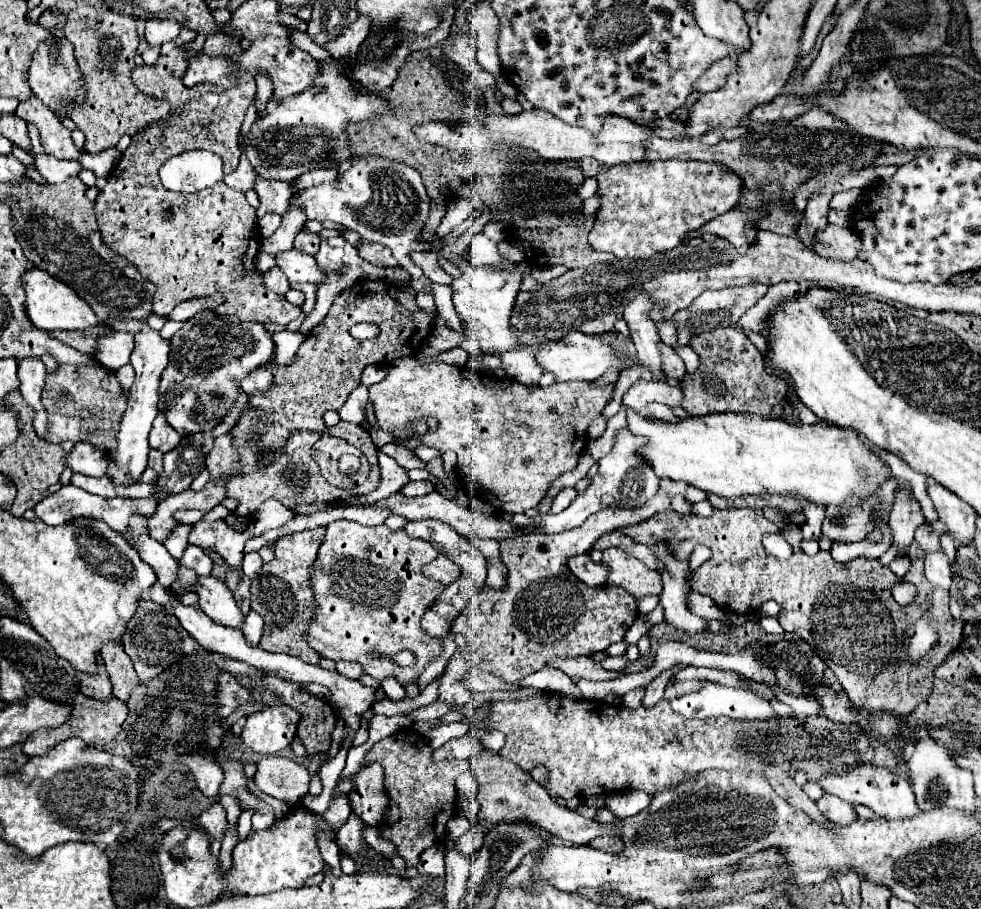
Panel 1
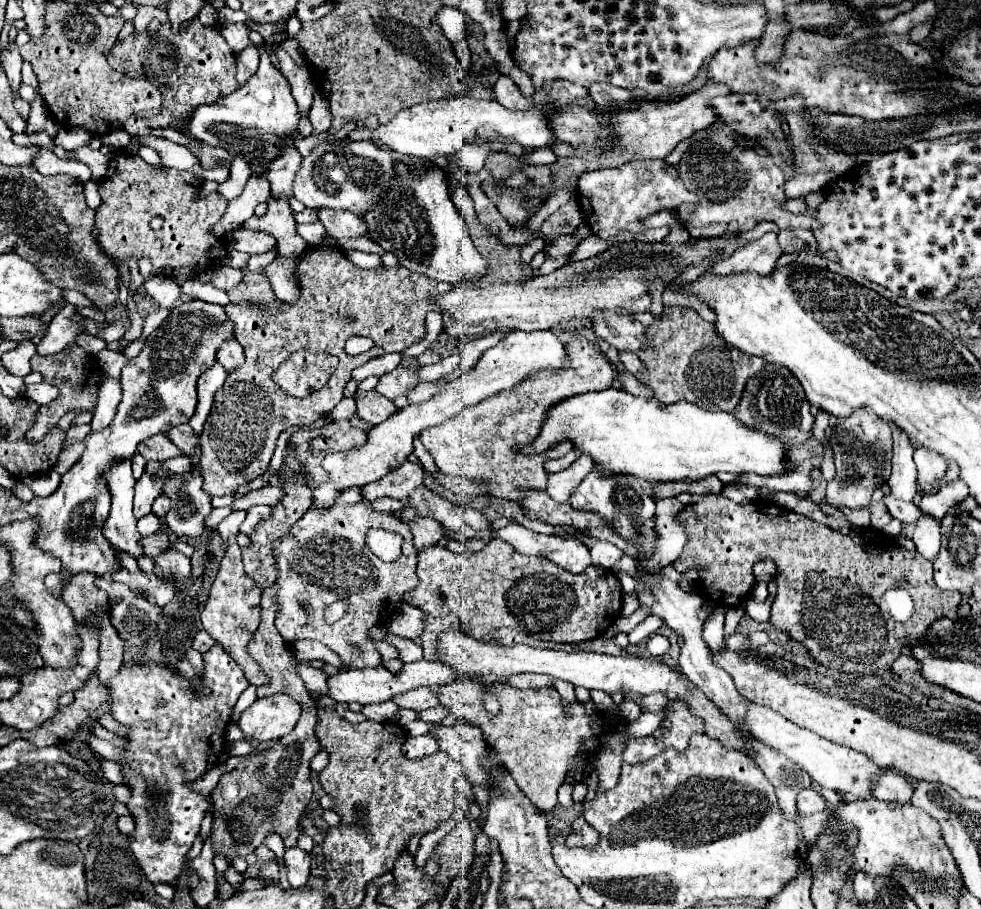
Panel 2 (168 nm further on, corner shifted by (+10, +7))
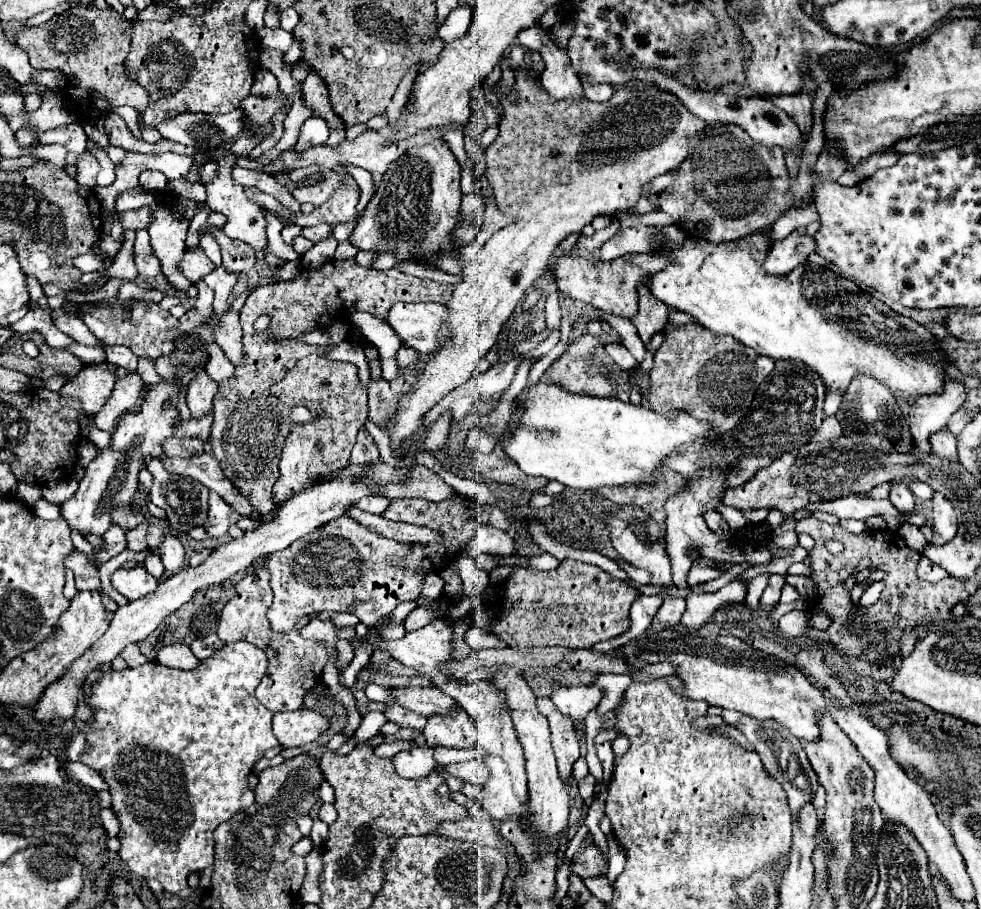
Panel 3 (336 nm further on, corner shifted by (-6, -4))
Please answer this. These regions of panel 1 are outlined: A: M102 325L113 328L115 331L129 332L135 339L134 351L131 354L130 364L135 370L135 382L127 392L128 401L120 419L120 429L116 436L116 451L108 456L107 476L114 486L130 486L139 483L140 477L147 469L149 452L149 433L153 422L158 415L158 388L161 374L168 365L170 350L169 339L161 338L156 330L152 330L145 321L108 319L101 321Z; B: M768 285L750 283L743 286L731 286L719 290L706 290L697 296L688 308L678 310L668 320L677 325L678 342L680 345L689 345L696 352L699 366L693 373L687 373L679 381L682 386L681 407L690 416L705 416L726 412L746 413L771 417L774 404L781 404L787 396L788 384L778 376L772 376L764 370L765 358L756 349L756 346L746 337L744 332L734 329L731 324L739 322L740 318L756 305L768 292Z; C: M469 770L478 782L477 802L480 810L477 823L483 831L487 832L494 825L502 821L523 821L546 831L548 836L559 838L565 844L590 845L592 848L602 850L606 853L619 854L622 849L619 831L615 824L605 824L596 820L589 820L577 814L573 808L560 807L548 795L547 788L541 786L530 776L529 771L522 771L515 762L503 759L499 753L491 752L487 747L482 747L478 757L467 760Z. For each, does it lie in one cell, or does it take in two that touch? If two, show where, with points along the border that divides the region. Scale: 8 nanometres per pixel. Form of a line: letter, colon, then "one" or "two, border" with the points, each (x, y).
A: one
B: two, border (729, 327), (718, 327), (696, 334), (688, 342), (689, 344)
C: two, border (617, 836), (608, 834), (597, 835), (589, 844)

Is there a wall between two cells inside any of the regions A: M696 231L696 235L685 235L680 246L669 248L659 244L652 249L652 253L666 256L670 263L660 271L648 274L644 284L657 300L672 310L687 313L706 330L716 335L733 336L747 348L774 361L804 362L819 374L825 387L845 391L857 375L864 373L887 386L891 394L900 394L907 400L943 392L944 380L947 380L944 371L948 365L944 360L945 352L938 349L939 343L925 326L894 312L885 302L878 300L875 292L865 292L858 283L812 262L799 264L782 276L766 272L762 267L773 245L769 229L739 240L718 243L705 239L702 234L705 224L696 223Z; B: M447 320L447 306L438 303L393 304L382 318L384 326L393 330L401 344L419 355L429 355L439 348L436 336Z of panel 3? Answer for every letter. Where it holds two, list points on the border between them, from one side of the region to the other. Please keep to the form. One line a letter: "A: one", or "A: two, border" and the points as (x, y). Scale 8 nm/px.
A: one
B: one

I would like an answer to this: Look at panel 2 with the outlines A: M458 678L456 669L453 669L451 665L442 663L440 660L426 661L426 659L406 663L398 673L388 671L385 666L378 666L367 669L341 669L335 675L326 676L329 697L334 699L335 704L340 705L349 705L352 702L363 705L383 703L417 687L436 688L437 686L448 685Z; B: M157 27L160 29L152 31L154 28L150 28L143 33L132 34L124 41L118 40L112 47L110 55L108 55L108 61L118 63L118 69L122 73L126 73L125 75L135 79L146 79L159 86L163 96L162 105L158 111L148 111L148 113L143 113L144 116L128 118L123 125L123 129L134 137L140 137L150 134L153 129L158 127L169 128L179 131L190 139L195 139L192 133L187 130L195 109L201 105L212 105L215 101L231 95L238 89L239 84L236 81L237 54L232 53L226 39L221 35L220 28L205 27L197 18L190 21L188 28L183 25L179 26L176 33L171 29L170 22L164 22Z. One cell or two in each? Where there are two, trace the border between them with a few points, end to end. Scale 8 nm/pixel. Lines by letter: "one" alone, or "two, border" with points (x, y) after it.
A: one
B: one

